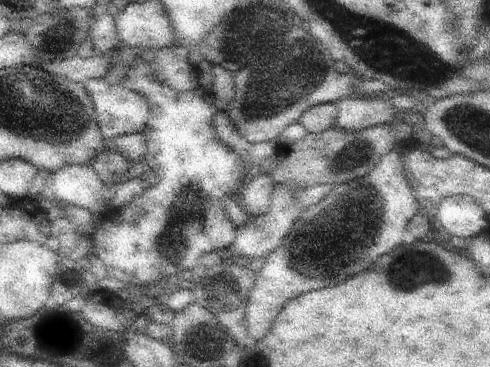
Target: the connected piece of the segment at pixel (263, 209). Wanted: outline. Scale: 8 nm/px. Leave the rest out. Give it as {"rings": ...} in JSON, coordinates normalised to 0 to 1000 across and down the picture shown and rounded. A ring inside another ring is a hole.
{"rings":[[[545,463],[531,469],[490,518],[488,550],[494,567],[510,589],[541,586],[549,575],[563,504]]]}

